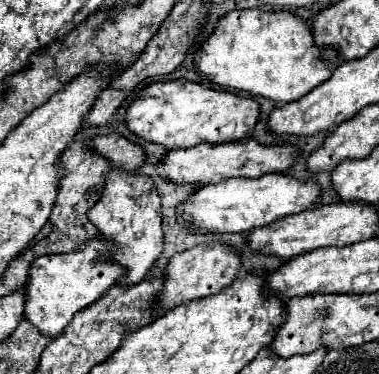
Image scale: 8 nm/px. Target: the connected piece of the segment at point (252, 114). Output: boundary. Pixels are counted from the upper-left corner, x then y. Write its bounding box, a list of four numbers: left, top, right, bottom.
[125,80,259,150]

